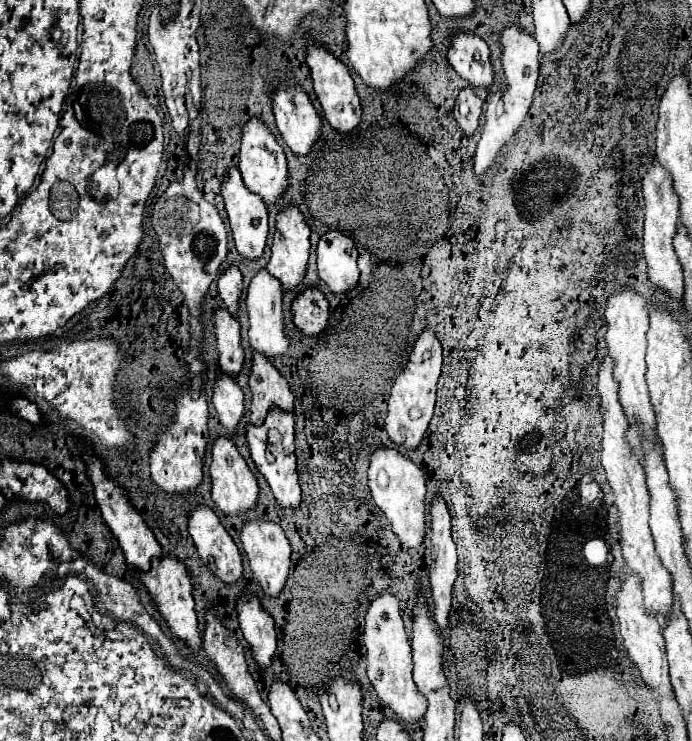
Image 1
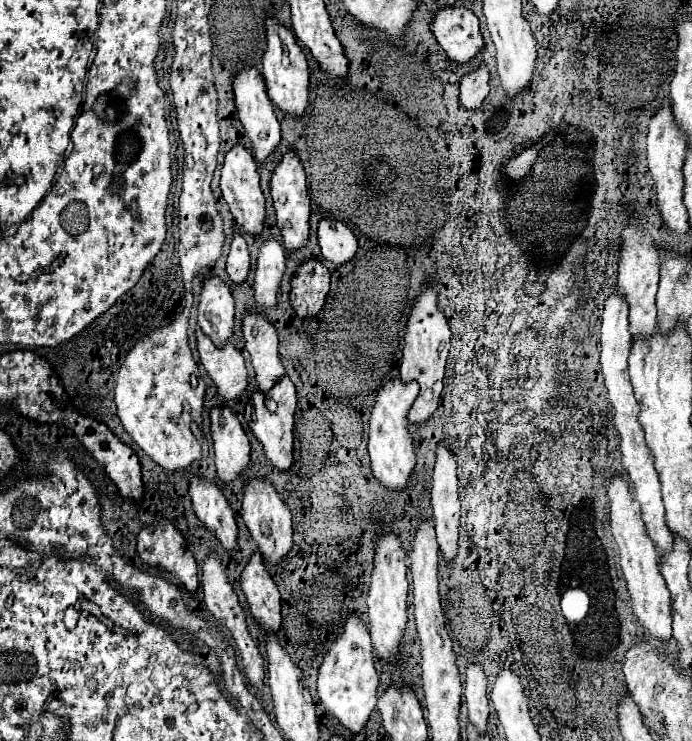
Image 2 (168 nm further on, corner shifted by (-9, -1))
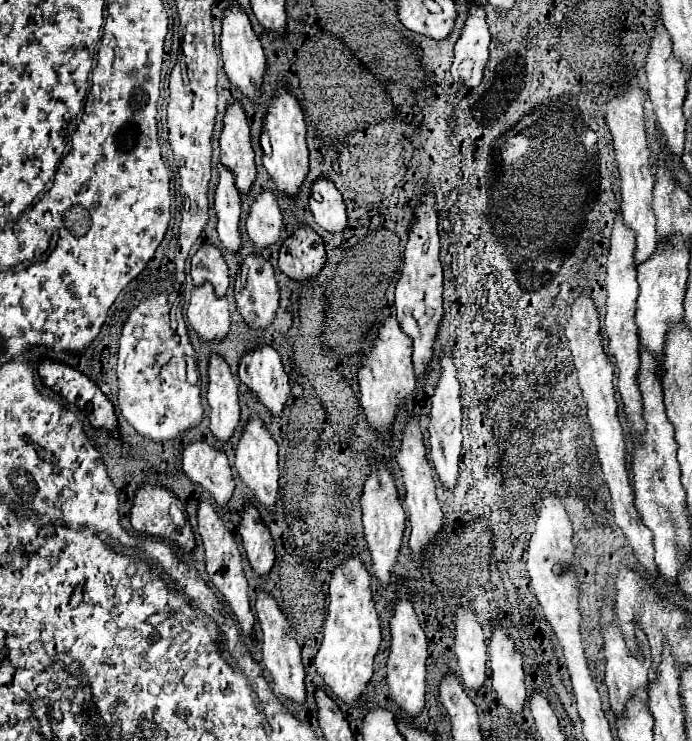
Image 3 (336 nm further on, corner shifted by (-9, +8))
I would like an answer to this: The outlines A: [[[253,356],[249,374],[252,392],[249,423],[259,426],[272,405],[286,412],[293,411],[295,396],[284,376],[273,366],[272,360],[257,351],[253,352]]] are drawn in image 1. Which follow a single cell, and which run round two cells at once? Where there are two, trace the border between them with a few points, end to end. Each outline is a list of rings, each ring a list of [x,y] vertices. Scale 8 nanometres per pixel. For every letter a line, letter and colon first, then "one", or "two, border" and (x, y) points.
A: one

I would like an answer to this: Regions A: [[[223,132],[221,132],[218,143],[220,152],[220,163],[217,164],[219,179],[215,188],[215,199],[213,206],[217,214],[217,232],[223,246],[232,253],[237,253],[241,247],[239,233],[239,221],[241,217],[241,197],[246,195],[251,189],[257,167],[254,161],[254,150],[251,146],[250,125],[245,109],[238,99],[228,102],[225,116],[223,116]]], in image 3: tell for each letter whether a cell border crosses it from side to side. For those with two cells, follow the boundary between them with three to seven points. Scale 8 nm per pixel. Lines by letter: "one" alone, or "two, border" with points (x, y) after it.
A: two, border (220, 163), (224, 164), (233, 173), (234, 185), (242, 194)

